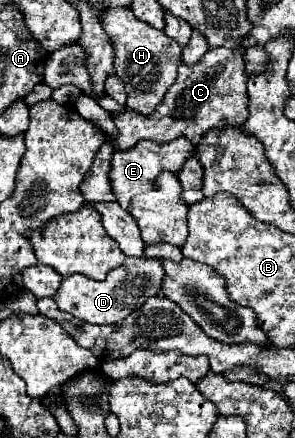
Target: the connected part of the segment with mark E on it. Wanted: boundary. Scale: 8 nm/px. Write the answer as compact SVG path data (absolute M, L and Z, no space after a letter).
M177 138L177 140L165 142L165 144L143 140L143 142L137 142L133 148L123 150L121 154L115 152L113 154L113 162L111 162L111 186L113 186L113 194L115 194L117 202L121 204L121 208L129 210L133 196L153 190L155 180L157 180L157 176L161 172L167 170L171 174L179 174L183 164L193 154L195 154L195 146L187 138Z

